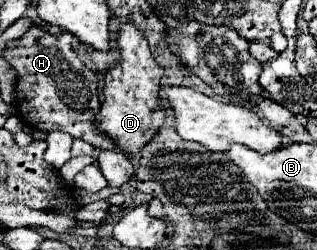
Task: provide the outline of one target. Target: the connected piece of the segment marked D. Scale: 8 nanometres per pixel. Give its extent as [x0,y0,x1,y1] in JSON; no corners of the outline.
[96,21,164,155]

